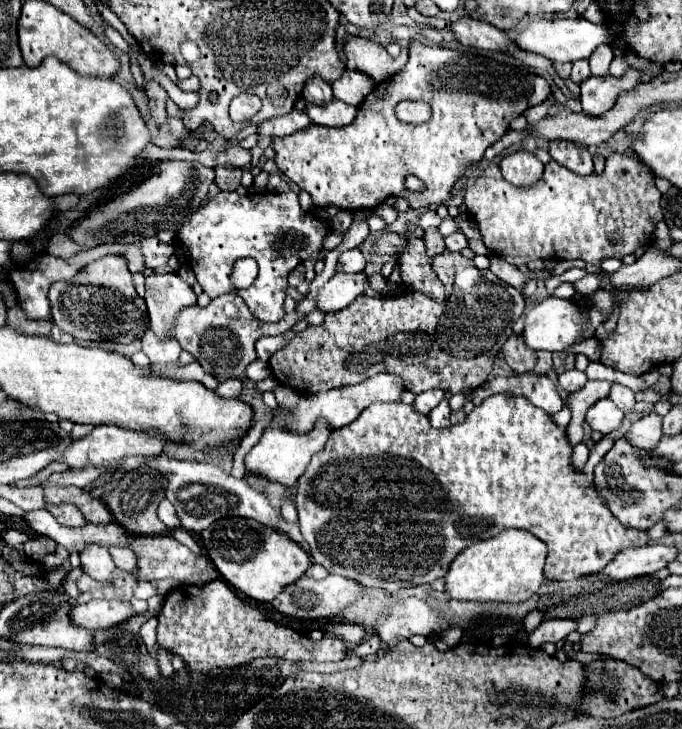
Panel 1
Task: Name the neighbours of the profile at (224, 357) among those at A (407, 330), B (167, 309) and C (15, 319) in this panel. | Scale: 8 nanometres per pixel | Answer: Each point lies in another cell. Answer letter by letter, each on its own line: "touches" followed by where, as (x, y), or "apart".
A: touches (319, 323)
B: touches (178, 316)
C: apart

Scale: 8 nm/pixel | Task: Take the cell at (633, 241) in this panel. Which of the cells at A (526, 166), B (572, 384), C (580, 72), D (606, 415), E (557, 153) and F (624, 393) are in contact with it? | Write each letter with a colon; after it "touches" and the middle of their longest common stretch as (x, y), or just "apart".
A: touches (514, 184)
B: apart
C: apart
D: apart
E: touches (571, 169)
F: apart

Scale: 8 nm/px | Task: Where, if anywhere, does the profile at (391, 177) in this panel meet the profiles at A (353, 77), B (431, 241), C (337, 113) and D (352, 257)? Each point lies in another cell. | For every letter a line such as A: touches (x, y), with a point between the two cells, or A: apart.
A: touches (366, 96)
B: apart
C: touches (338, 126)
D: apart

